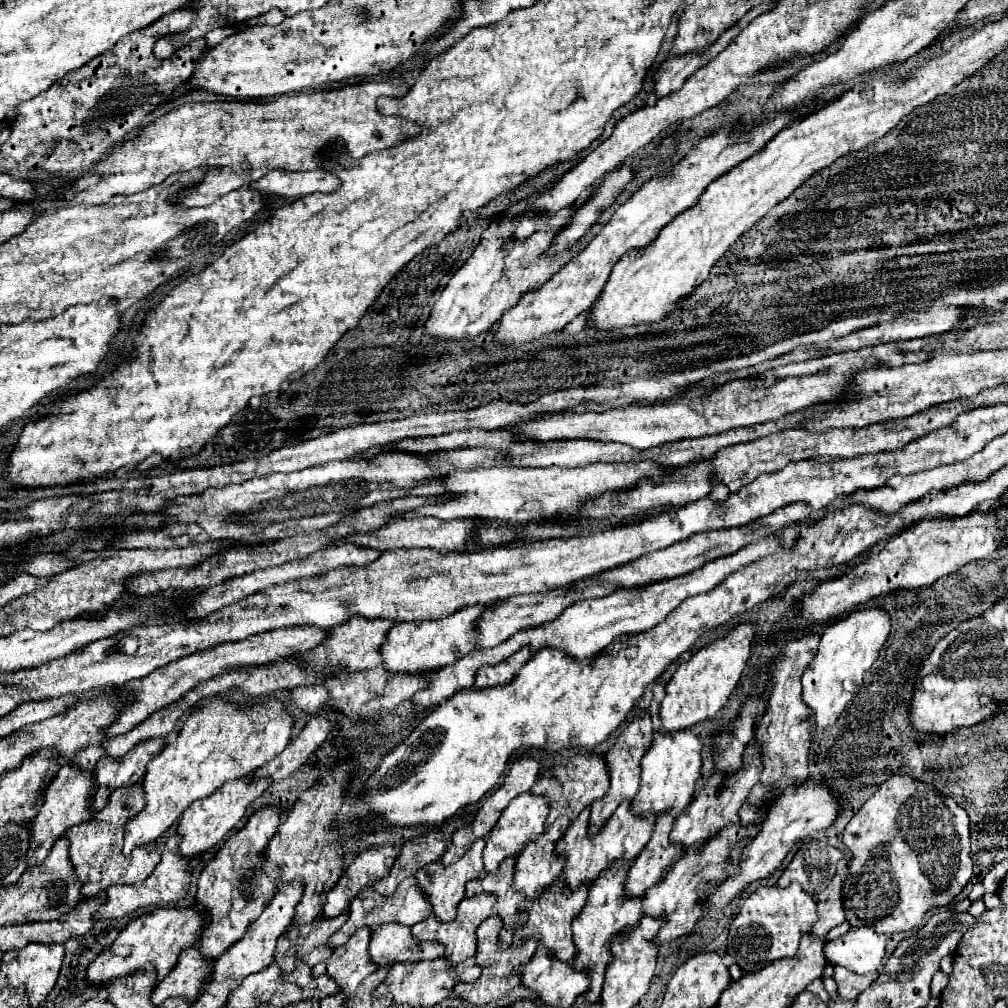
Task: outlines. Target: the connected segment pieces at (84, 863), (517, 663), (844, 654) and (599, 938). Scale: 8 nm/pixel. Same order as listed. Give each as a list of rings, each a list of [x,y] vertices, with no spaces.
[[[138,784],[130,788],[118,788],[114,794],[110,794],[108,804],[100,812],[96,812],[88,822],[72,826],[64,832],[64,836],[70,842],[70,848],[68,848],[70,862],[76,878],[82,882],[80,892],[84,898],[92,898],[100,890],[106,890],[110,886],[140,884],[156,868],[160,860],[156,844],[134,848],[132,856],[128,858],[122,856],[122,836],[124,836],[122,826],[130,816],[138,814],[138,810],[142,808],[144,808],[144,800],[142,800],[142,788],[138,788]]]
[[[522,648],[522,652],[518,652],[518,656],[506,660],[502,664],[496,664],[490,668],[480,668],[476,682],[474,682],[474,688],[482,690],[482,688],[494,688],[494,686],[510,684],[528,660],[530,660],[530,652],[526,652],[526,648]]]
[[[856,610],[844,618],[834,620],[824,636],[812,662],[802,676],[802,700],[812,710],[812,720],[816,728],[832,726],[844,712],[846,704],[854,698],[854,692],[862,686],[864,672],[874,664],[882,644],[890,632],[890,618],[884,610]]]
[[[618,864],[618,868],[610,868],[610,872],[602,872],[602,876],[598,876],[598,880],[594,880],[594,884],[590,886],[590,892],[588,892],[586,906],[582,908],[582,912],[578,914],[578,918],[574,920],[574,926],[572,926],[574,944],[578,950],[572,966],[576,972],[588,974],[590,988],[584,992],[584,998],[592,1004],[598,1002],[598,998],[600,998],[604,974],[614,958],[610,952],[614,936],[622,934],[628,928],[634,928],[634,924],[638,924],[638,920],[642,918],[642,904],[638,904],[638,900],[622,900],[622,884],[626,880],[628,868],[630,868],[630,864]]]

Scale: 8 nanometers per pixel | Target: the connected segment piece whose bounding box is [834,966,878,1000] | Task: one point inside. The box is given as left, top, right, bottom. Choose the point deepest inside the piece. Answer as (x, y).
(850, 985)

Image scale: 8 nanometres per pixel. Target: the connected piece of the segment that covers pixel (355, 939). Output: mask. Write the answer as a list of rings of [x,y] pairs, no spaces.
[[[370,928],[356,930],[344,946],[332,952],[330,960],[314,966],[316,972],[332,976],[340,986],[340,992],[352,996],[358,984],[378,968],[368,956],[368,940]]]

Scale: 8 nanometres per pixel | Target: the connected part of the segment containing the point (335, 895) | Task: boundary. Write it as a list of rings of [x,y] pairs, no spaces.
[[[392,844],[362,852],[330,890],[326,906],[322,910],[322,918],[340,916],[350,906],[354,896],[358,896],[364,888],[372,886],[374,882],[386,878],[396,856],[398,848],[394,848]]]

